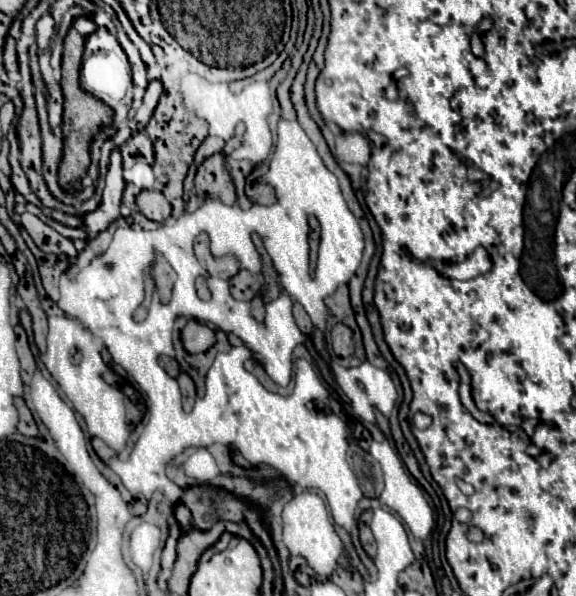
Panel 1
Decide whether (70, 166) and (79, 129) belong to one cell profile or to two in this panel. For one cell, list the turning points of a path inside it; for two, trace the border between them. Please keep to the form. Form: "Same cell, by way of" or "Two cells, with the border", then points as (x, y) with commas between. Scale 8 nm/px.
Same cell, by way of (74, 147)

